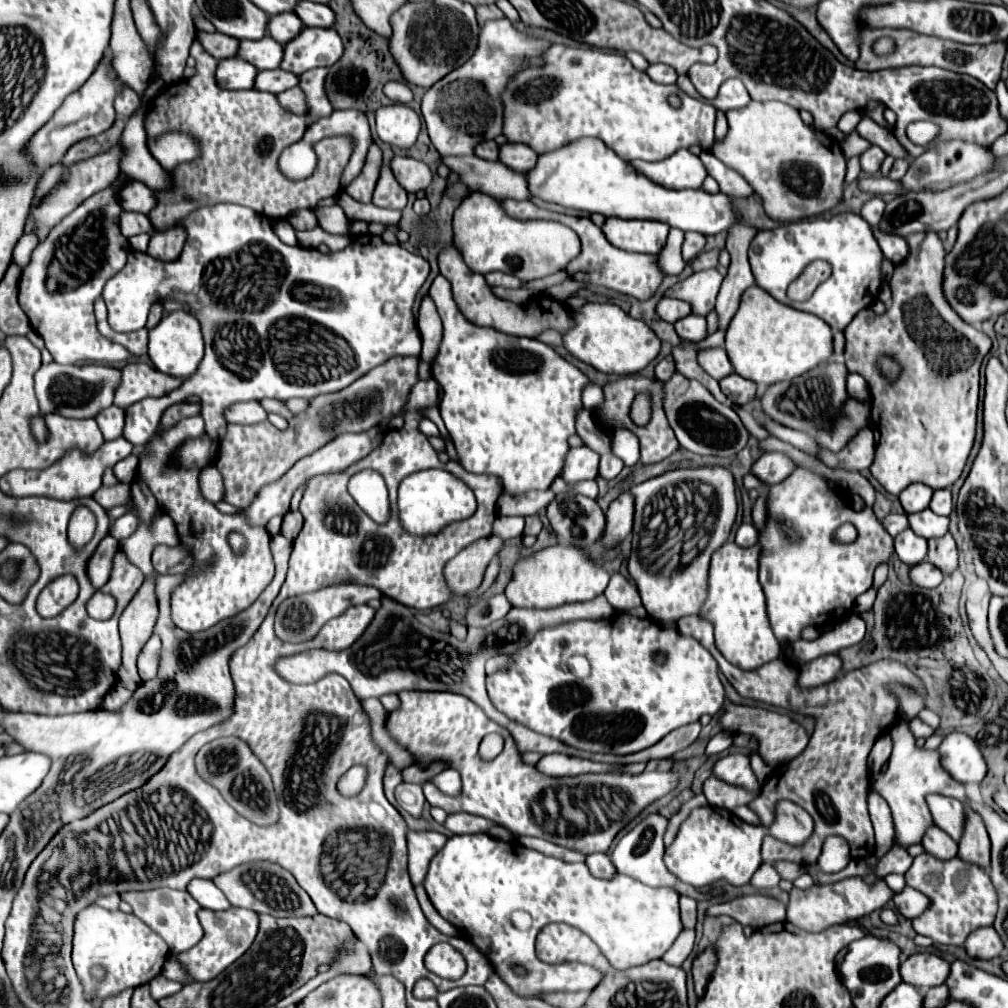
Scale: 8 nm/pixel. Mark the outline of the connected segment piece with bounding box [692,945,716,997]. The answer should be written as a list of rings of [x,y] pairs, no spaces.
[[[714,945],[708,947],[702,955],[698,955],[694,959],[694,967],[692,967],[692,975],[694,975],[694,985],[696,985],[696,993],[698,997],[704,995],[704,989],[706,989],[706,983],[714,971]]]

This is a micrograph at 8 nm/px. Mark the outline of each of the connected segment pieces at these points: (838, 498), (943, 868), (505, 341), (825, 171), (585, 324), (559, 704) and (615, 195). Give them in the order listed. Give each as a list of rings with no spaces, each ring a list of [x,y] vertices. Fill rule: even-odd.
[[[796,469],[788,479],[770,487],[768,523],[760,531],[760,545],[764,547],[760,557],[760,583],[766,595],[770,627],[780,643],[792,643],[802,639],[804,627],[814,627],[818,623],[837,624],[852,609],[856,597],[872,587],[876,565],[888,561],[894,553],[892,537],[878,523],[870,507],[862,509],[860,513],[852,511],[844,493],[840,495],[838,491],[828,489],[826,481],[808,469]],[[846,521],[854,523],[854,527],[858,529],[858,539],[854,543],[834,541],[834,531]]]
[[[922,853],[906,871],[906,883],[930,899],[930,907],[912,921],[916,933],[934,939],[938,945],[964,945],[972,931],[994,923],[998,909],[996,891],[988,873],[976,865],[964,863],[958,857],[940,861],[930,853]]]
[[[438,275],[432,281],[430,297],[436,303],[444,325],[440,351],[432,363],[432,375],[442,387],[442,399],[438,407],[444,425],[454,439],[460,465],[468,473],[498,477],[504,493],[508,495],[550,489],[554,479],[562,475],[566,451],[570,451],[568,437],[576,433],[576,415],[584,407],[582,391],[592,381],[572,363],[562,359],[550,345],[470,323],[460,313],[446,277]]]
[[[750,101],[748,107],[726,111],[728,119],[728,133],[724,141],[714,143],[712,153],[730,169],[738,171],[754,189],[756,195],[760,195],[766,213],[776,221],[800,221],[806,217],[814,217],[822,211],[832,209],[840,197],[844,187],[844,175],[846,175],[846,161],[844,153],[838,145],[838,141],[814,127],[808,127],[802,119],[798,109],[780,103],[780,101]]]
[[[586,303],[580,309],[572,311],[574,325],[562,333],[564,347],[576,359],[592,365],[602,373],[612,375],[630,375],[644,369],[660,351],[660,339],[654,331],[628,313],[624,313],[618,305],[612,303]]]
[[[616,613],[610,619],[600,619],[600,621],[580,619],[580,621],[568,621],[568,623],[550,625],[550,627],[540,629],[526,647],[520,647],[518,651],[514,651],[510,655],[510,663],[508,663],[506,669],[488,675],[486,685],[488,685],[488,695],[490,695],[492,703],[494,703],[494,707],[498,711],[502,711],[504,715],[508,715],[510,719],[530,727],[536,733],[542,733],[542,735],[548,735],[548,737],[556,737],[556,739],[564,741],[570,747],[584,749],[584,751],[594,751],[594,753],[614,753],[614,755],[628,755],[628,753],[636,753],[636,751],[642,751],[646,747],[652,747],[654,743],[658,743],[670,731],[674,731],[674,729],[678,729],[682,725],[698,721],[704,713],[716,715],[722,709],[722,705],[724,705],[724,687],[722,687],[720,677],[718,677],[718,665],[716,665],[714,657],[708,653],[708,649],[704,649],[696,639],[684,637],[678,631],[662,631],[662,627],[652,617],[638,619],[638,617],[620,615],[620,613]],[[658,653],[664,653],[666,659],[664,661],[656,661],[654,655],[658,655]],[[572,655],[584,655],[588,659],[588,663],[590,663],[590,675],[588,677],[578,679],[576,675],[572,675],[572,671],[568,669],[568,659]]]
[[[594,137],[576,139],[574,143],[544,153],[538,157],[534,171],[526,175],[530,191],[562,207],[580,209],[588,213],[602,213],[604,217],[622,219],[652,219],[678,227],[682,231],[696,231],[702,235],[716,235],[728,231],[738,221],[734,199],[724,193],[706,193],[704,189],[666,189],[652,183],[642,173],[634,171],[628,161],[620,159],[606,143]]]

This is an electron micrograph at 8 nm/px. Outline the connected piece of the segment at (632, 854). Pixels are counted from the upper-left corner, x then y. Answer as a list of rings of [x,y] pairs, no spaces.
[[[650,815],[646,817],[642,823],[638,823],[632,831],[628,831],[618,845],[614,847],[614,851],[610,853],[610,859],[616,867],[618,873],[630,875],[650,887],[676,887],[676,891],[680,895],[688,895],[688,897],[698,897],[698,891],[690,885],[680,885],[680,881],[666,869],[662,855],[664,855],[664,843],[662,843],[662,835],[666,831],[666,819],[662,815]]]

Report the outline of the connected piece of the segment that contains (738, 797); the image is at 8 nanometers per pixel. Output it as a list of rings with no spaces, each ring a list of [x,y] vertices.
[[[713,775],[704,783],[704,795],[710,805],[722,809],[736,809],[740,805],[748,805],[754,799],[754,795],[750,795],[748,791],[718,781]]]

